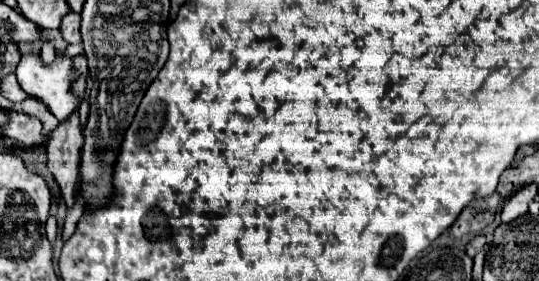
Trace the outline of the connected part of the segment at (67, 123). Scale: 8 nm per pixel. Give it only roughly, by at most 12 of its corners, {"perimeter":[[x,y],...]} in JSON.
{"perimeter":[[78,113],[48,133],[46,167],[72,207],[82,127]]}

